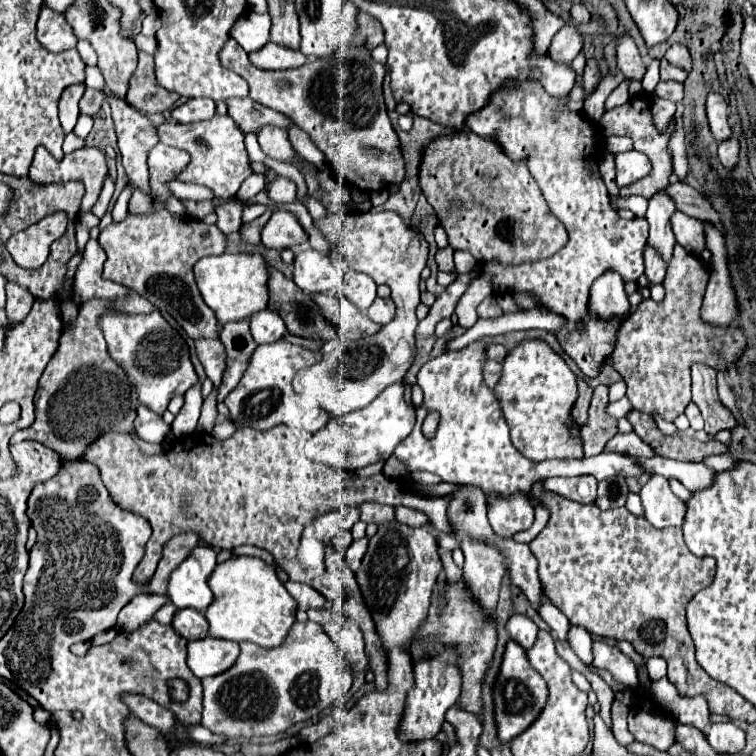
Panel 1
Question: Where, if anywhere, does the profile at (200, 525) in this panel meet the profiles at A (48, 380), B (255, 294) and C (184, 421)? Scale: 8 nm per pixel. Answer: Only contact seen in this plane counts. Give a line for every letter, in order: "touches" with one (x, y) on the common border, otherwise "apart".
A: touches (101, 435)
B: apart
C: touches (187, 435)

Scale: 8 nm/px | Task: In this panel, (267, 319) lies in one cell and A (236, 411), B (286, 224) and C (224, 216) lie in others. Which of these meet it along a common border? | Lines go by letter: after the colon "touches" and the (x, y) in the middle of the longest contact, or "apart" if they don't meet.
A: touches (270, 342)
B: apart
C: apart

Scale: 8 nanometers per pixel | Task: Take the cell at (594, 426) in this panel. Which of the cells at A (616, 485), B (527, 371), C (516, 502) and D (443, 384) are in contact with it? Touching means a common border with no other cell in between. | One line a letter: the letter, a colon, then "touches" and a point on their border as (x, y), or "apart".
A: apart
B: touches (581, 443)
C: apart
D: touches (593, 455)

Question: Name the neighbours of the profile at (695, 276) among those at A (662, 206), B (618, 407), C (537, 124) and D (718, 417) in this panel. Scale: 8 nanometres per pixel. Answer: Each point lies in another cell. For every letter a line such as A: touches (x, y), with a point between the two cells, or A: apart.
A: touches (672, 253)
B: touches (630, 401)
C: touches (614, 342)
D: touches (689, 374)

